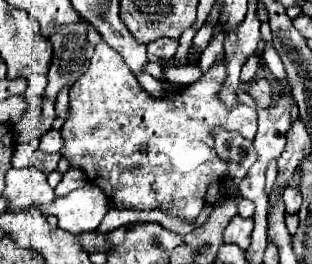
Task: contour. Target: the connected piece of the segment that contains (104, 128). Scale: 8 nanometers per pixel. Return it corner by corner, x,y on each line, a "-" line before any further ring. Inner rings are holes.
100,42
94,50
90,60
90,68
84,76
70,88
70,116
62,126
64,148
60,150
62,156
70,160
70,166
78,166
86,172
88,182
104,190
110,198
114,208
128,208
128,210
152,210
160,208
168,214
190,218
194,220
200,210
204,208
206,188
214,182
224,180
224,162
216,156
212,148
210,130
216,124
224,124
224,128
238,130
240,134
248,136
248,140
256,134
256,110
238,106
228,110
220,100
220,86
226,78
224,56
218,58
202,78
182,90
168,92
168,96
154,98
134,78
122,56
112,50
106,42

